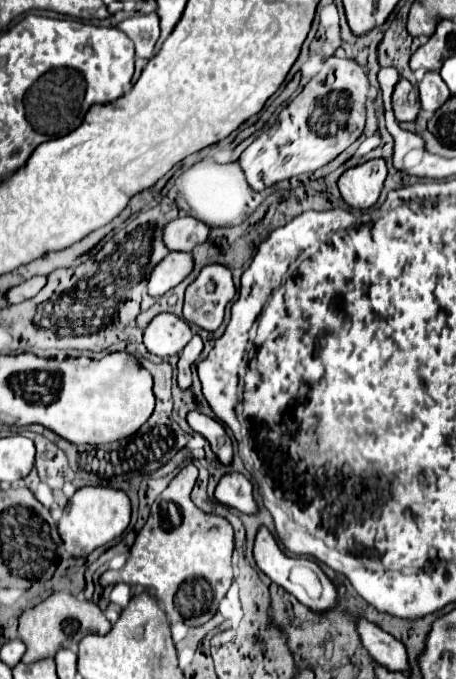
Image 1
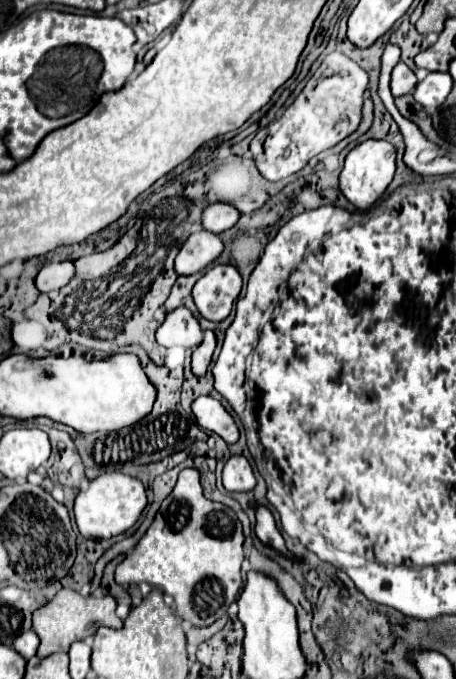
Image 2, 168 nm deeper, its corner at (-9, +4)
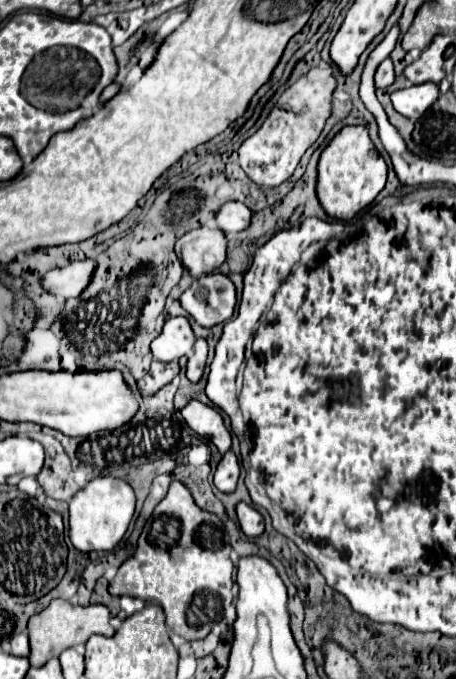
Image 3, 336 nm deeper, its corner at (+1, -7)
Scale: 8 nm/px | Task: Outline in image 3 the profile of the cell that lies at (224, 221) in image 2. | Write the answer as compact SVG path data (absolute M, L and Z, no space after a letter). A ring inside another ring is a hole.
M226 202L216 216L216 224L218 224L218 228L222 228L222 232L236 234L250 226L252 214L254 212L248 206L244 206L242 202Z

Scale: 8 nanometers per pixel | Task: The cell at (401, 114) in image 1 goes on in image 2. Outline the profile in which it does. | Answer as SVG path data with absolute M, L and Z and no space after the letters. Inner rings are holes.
M398 63L396 69L392 71L392 81L390 81L392 95L394 95L394 97L404 97L404 95L414 93L416 83L418 83L416 75L414 75L404 63Z

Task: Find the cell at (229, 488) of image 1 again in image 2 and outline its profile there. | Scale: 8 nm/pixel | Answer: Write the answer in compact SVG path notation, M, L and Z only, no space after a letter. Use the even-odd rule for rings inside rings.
M234 455L228 459L222 471L222 481L226 491L230 493L242 493L242 491L252 491L256 487L256 477L254 471L248 463L246 457Z

